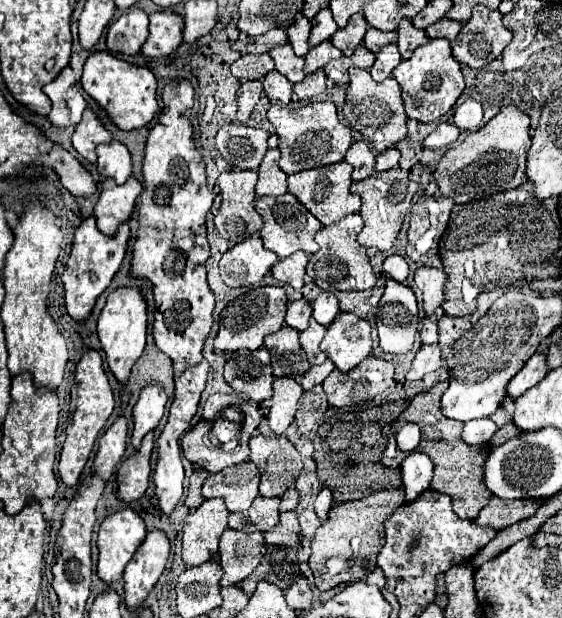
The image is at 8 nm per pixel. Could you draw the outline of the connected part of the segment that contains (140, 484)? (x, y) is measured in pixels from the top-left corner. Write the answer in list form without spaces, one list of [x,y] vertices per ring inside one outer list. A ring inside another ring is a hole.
[[[152,432],[144,436],[142,448],[122,462],[116,474],[116,494],[124,502],[136,502],[144,496],[150,476],[150,454],[152,454]]]

